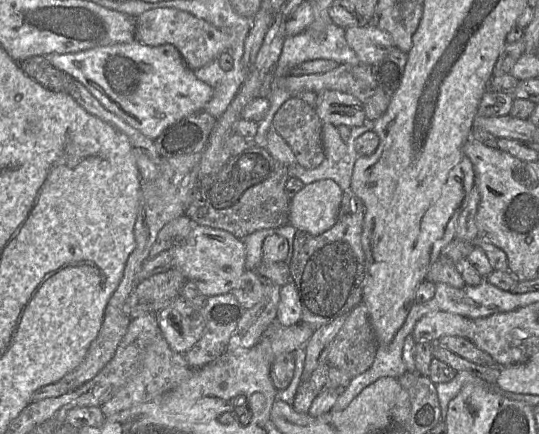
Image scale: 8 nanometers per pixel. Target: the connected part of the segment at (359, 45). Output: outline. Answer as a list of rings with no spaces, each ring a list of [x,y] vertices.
[[[377,25],[349,27],[345,38],[361,63],[366,65],[377,63],[395,46],[391,35]]]

